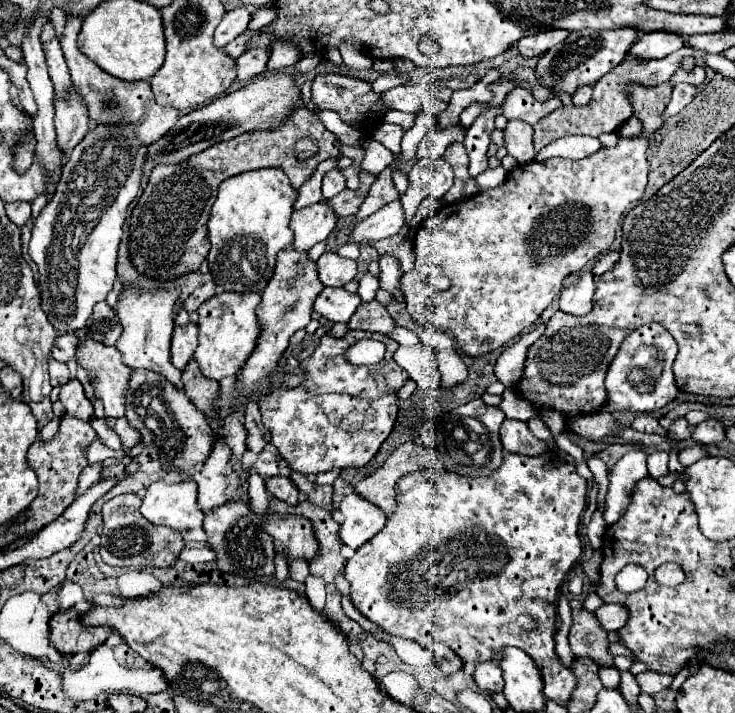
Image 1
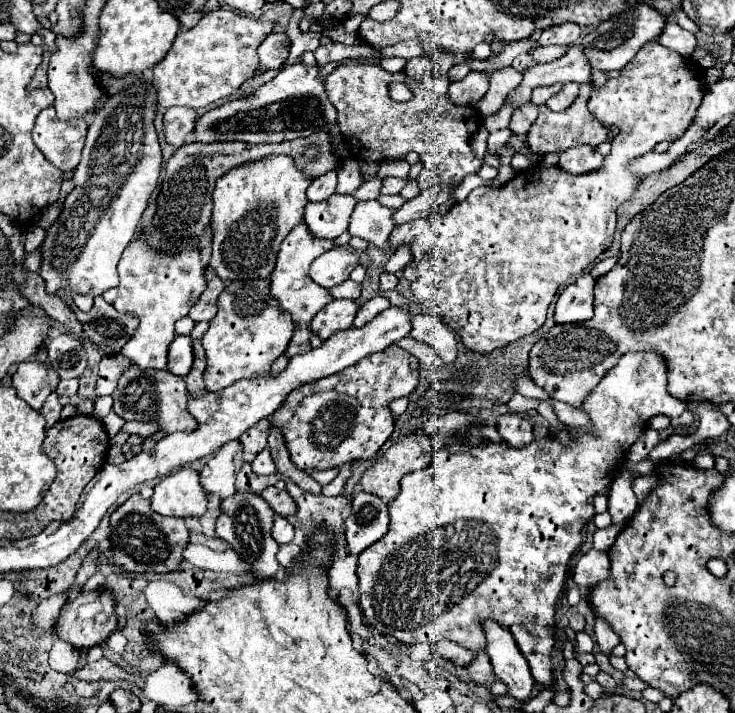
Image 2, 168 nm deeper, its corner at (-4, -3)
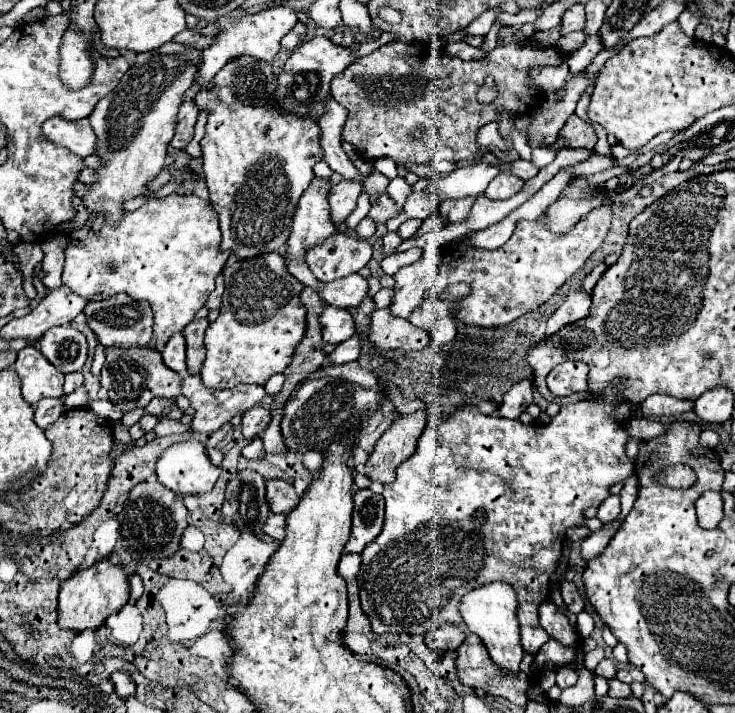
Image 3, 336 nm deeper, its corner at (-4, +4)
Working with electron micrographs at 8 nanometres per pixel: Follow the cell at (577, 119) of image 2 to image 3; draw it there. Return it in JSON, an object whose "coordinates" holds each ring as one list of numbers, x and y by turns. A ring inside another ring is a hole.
{"coordinates":[[572,114,564,126,564,130,560,130,560,136,564,136,570,144,570,148,594,148,596,144,596,132,590,124,586,124,584,120,580,120,576,114]]}

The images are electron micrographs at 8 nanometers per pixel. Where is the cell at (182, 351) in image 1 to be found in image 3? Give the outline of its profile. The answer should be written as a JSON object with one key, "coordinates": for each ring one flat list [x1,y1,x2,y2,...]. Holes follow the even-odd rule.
{"coordinates":[[180,332,166,342,162,350,162,358,170,370,176,370,178,374,186,372,186,340]]}

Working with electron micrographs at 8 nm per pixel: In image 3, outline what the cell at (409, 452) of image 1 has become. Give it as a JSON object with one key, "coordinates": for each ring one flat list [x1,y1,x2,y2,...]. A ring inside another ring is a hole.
{"coordinates":[[416,410,414,414,398,416,382,438,376,442,372,456,368,458,364,472,370,480,390,484,400,462,414,454,416,442,426,428,426,412]]}

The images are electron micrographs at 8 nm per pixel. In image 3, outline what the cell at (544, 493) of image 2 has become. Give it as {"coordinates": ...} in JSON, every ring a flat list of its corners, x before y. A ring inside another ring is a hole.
{"coordinates":[[604,390,596,400,582,400,576,404,562,406,560,412,552,418,552,422,546,425,524,425,520,420,508,420,508,418,500,418,500,416,484,416,476,406,460,406,450,416,430,418,426,430,422,432,418,444,416,444,416,452,396,468,396,480,390,482,388,486,384,486,384,490,382,490,382,496,386,500,384,528,382,528,380,536,376,540,372,540,362,552,362,566,358,572,360,602,362,602,362,610,368,614,370,622,372,622,372,630,376,634,386,634,386,632,402,634,402,632,406,632,410,636,416,636,420,632,428,632,428,628,432,628,432,624,446,624,446,622,462,624,462,620,464,620,466,628,472,634,478,634,482,638,492,660,506,670,512,670,512,672,518,670,524,652,538,654,540,646,550,640,548,632,538,622,538,606,548,598,548,580,558,566,566,530,574,528,574,526,582,526,582,520,584,520,582,510,590,508,590,506,596,508,608,496,608,488,612,484,622,482,634,474,634,464,624,454,624,444,628,440,624,424,614,422,610,418,614,408,620,402,624,402,624,400,618,400,612,390]]}

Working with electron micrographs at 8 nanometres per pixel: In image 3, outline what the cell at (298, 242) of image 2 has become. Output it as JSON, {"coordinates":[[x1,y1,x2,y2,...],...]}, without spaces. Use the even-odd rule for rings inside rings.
{"coordinates":[[314,176,310,186,300,196,300,202,292,218,288,250,284,256,286,260,302,258,312,244,320,244,320,240,336,232,332,220,328,218,330,214,328,192,330,192,330,180]]}

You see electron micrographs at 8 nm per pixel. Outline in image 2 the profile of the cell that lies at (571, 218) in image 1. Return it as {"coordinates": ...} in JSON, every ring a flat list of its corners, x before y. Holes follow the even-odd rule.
{"coordinates":[[658,41,646,43,636,59,622,69,622,75,618,79,608,79,588,101,588,109,596,119,620,129,610,155,604,157,604,165,582,175,572,175,556,165,532,165,530,169,516,173,516,177,506,185,498,189,478,187,466,201,456,203,448,213,430,217,428,227,412,239,410,249,414,257,422,261,424,273,430,273,434,279,436,293,426,299,426,293,420,297,418,285,412,285,414,303,422,311,440,317,460,335,464,347,474,353,492,353,538,331,546,321,548,307,558,287,572,275,586,269,612,245,616,211,620,205,630,201,640,187,640,179,630,171,632,161,652,151,660,141,680,139,692,123,704,97,700,75,702,69,688,67,676,51,660,47]]}

